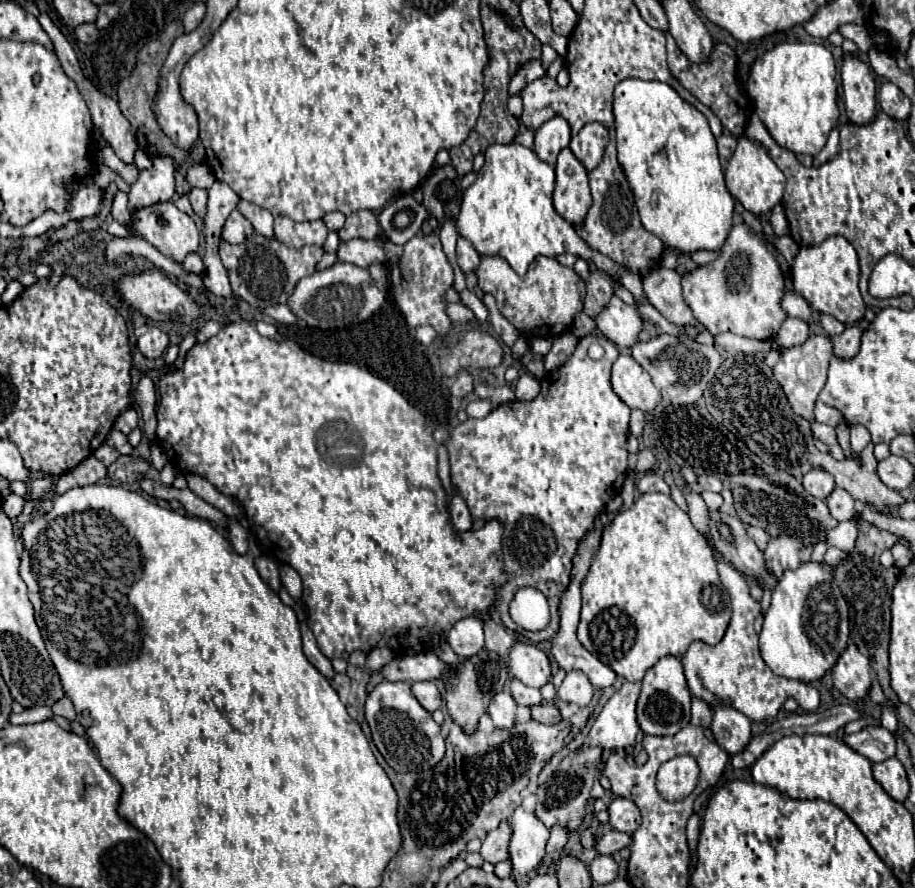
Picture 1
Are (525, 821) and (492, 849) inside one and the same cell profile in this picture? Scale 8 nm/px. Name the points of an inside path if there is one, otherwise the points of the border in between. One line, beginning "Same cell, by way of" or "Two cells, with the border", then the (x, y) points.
Two cells, with the border (509, 858), (509, 846), (512, 838), (512, 826), (510, 823), (510, 819)

